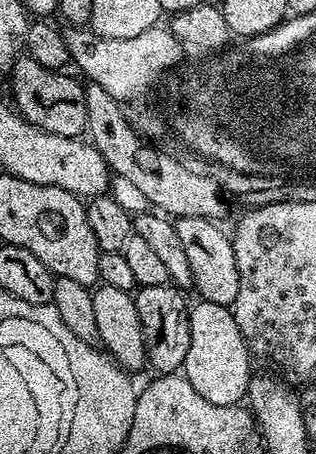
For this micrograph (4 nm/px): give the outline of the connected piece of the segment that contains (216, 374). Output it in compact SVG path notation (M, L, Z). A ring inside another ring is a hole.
M196 300L189 312L189 352L185 354L181 375L193 383L201 399L218 405L237 405L248 396L250 381L253 376L251 364L253 358L247 352L247 344L237 327L234 312L221 303L209 303Z

